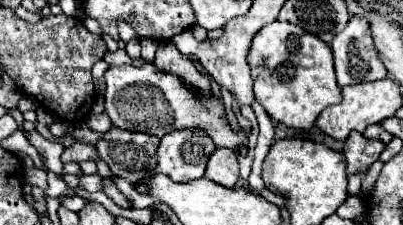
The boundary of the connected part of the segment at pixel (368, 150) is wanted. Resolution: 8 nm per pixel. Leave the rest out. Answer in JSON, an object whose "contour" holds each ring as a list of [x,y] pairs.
{"contour":[[[353,131],[349,139],[345,141],[343,155],[347,159],[347,173],[357,173],[363,169],[369,169],[373,161],[379,159],[381,151],[385,149],[383,141],[377,139],[367,139],[363,133]]]}

